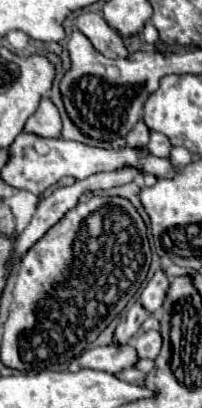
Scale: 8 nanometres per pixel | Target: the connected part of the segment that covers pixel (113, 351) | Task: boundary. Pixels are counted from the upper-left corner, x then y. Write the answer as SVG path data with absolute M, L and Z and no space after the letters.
M104 345L84 351L70 365L74 369L98 369L106 373L118 373L120 369L130 369L138 361L132 345Z

